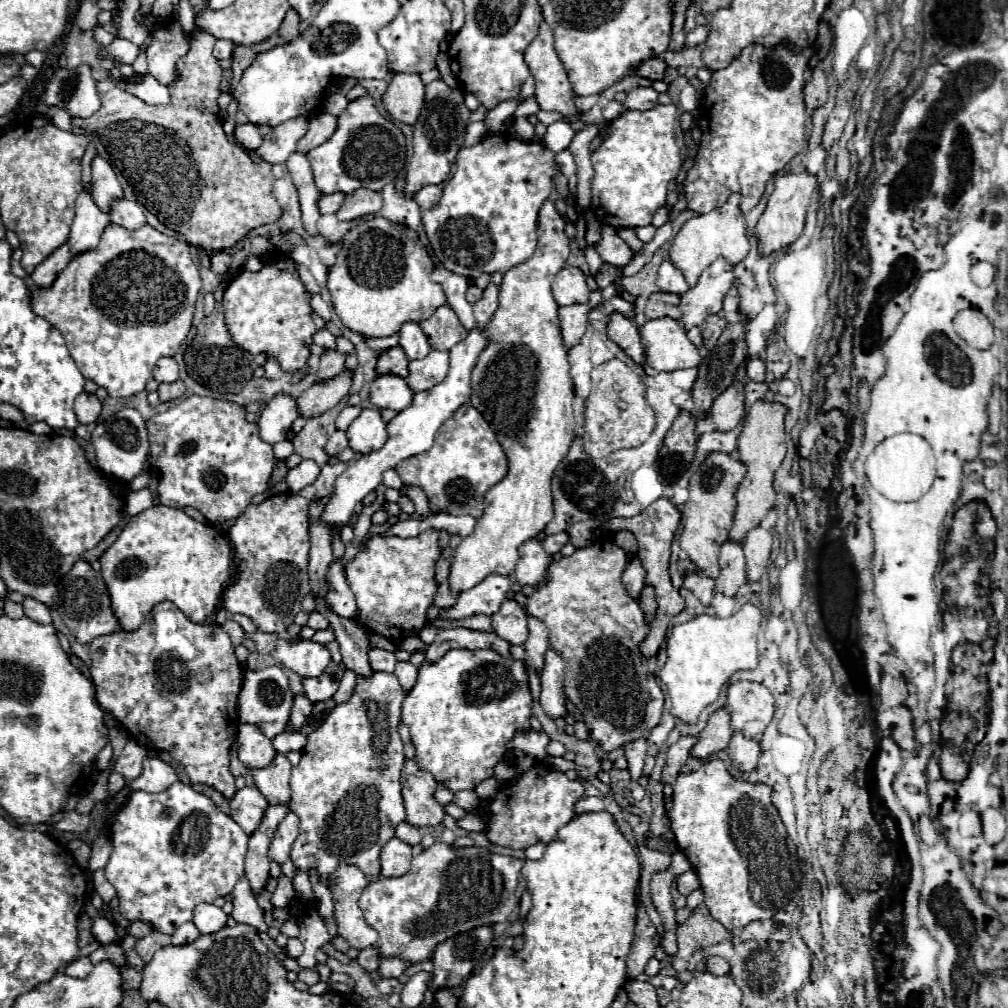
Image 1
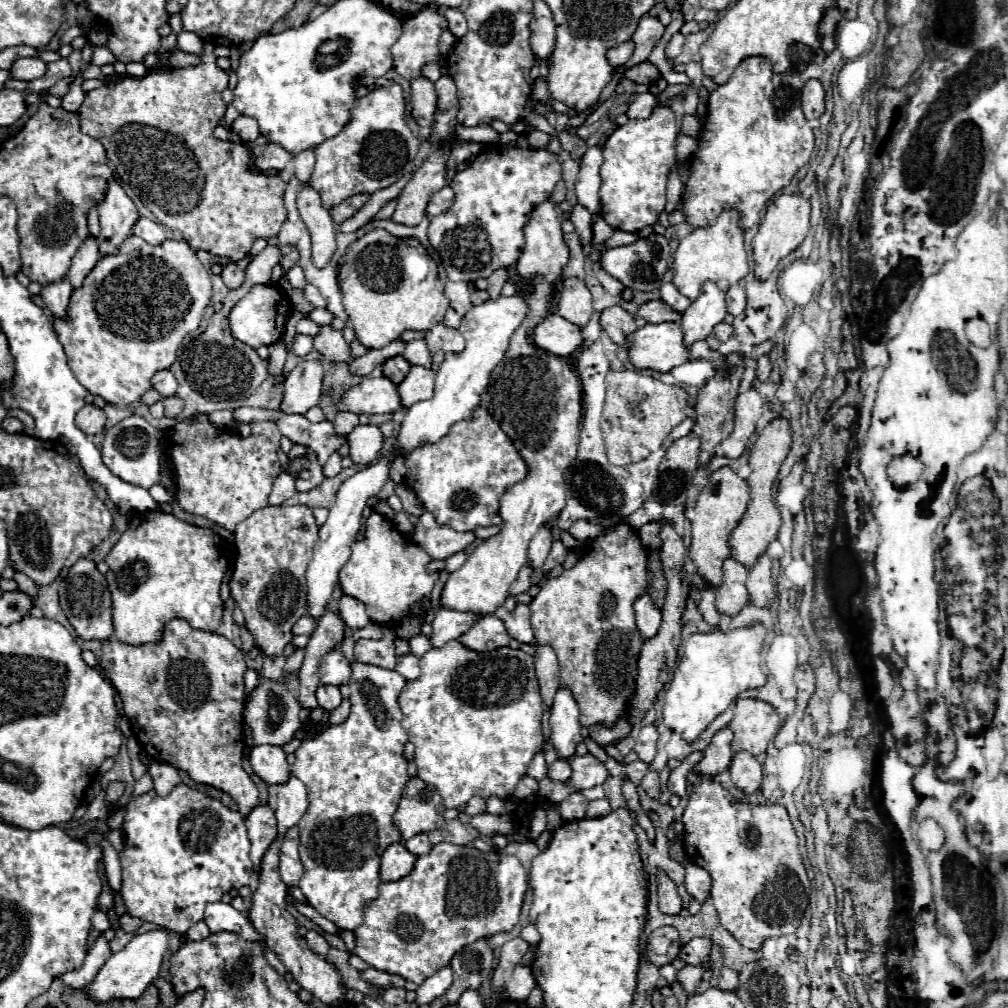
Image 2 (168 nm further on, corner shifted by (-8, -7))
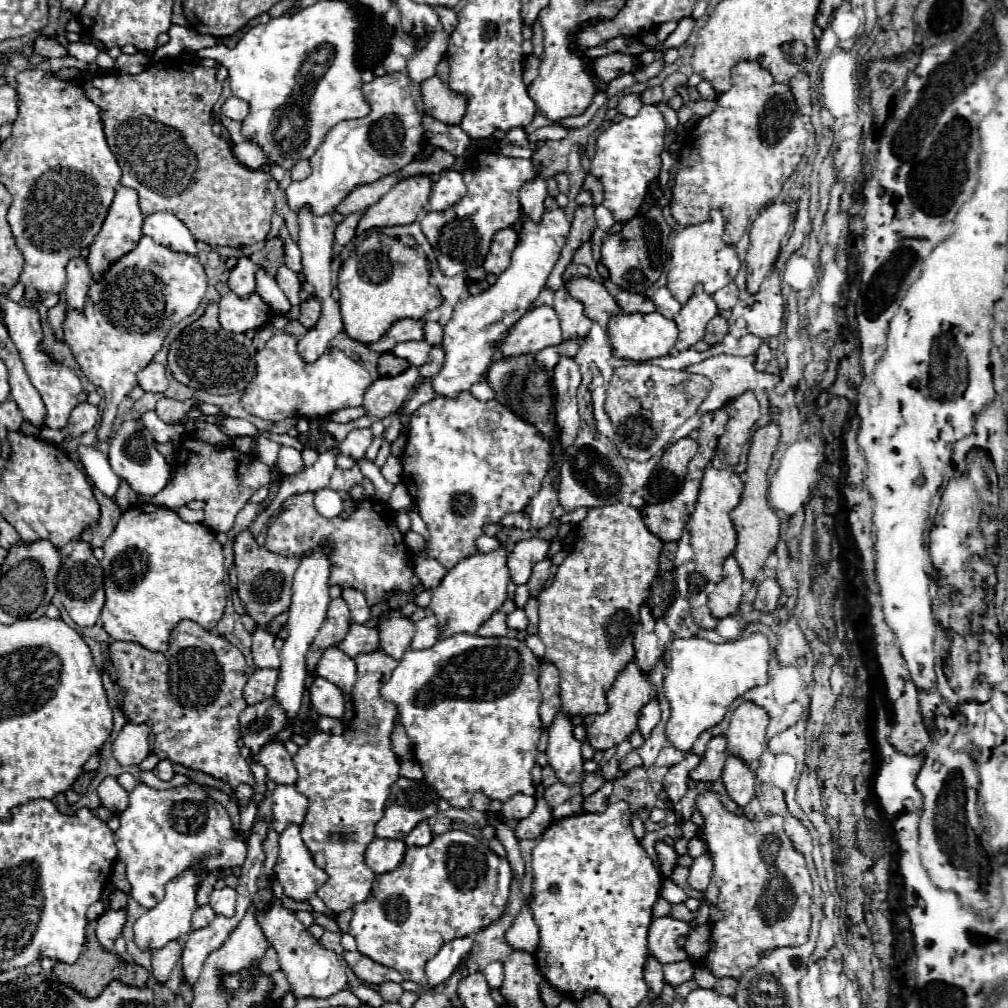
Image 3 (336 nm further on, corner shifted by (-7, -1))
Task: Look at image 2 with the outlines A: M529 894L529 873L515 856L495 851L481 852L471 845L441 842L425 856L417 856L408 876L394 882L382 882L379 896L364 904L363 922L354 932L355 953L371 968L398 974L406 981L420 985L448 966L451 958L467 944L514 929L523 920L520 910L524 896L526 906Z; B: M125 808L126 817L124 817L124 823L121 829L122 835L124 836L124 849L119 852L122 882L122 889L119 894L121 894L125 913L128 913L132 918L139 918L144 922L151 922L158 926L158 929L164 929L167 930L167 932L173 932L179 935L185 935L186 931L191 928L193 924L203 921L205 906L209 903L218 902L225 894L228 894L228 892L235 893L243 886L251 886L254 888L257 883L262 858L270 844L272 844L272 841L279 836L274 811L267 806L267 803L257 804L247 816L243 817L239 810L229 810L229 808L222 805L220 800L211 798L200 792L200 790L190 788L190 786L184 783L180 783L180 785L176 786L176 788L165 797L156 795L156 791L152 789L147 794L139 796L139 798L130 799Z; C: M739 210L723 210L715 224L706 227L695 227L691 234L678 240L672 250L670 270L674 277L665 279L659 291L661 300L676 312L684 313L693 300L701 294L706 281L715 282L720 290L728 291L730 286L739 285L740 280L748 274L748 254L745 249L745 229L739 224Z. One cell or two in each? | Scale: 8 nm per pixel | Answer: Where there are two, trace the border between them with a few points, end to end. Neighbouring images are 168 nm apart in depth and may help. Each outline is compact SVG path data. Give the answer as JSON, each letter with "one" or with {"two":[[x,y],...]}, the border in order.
{"A":"one","B":{"two":[[245,817],[244,824],[250,845],[248,854],[257,873]]},"C":{"two":[[669,280],[680,291],[692,300]]}}

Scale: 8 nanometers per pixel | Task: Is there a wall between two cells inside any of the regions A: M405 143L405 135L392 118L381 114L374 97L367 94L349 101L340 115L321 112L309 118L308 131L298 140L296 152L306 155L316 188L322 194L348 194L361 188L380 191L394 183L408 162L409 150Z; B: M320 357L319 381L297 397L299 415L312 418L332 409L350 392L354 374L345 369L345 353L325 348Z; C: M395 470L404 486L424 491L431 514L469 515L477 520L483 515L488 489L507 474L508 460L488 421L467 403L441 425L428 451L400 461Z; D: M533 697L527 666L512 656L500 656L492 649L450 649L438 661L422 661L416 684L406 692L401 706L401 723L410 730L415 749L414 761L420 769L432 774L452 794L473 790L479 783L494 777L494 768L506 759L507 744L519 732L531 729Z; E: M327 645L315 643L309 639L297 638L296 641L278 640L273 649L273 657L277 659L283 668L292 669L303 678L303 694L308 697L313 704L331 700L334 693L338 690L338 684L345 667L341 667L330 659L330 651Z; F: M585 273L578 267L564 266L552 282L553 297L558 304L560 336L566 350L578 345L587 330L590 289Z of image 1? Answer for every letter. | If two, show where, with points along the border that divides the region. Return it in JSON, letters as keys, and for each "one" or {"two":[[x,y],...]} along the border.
{"A":{"two":[[337,116],[336,126],[332,134],[305,154]]},"B":{"two":[[344,368],[336,376],[319,381]]},"C":"one","D":"one","E":{"two":[[331,660],[318,676],[305,676],[303,678]]},"F":{"two":[[587,304],[575,302],[559,306]]}}

